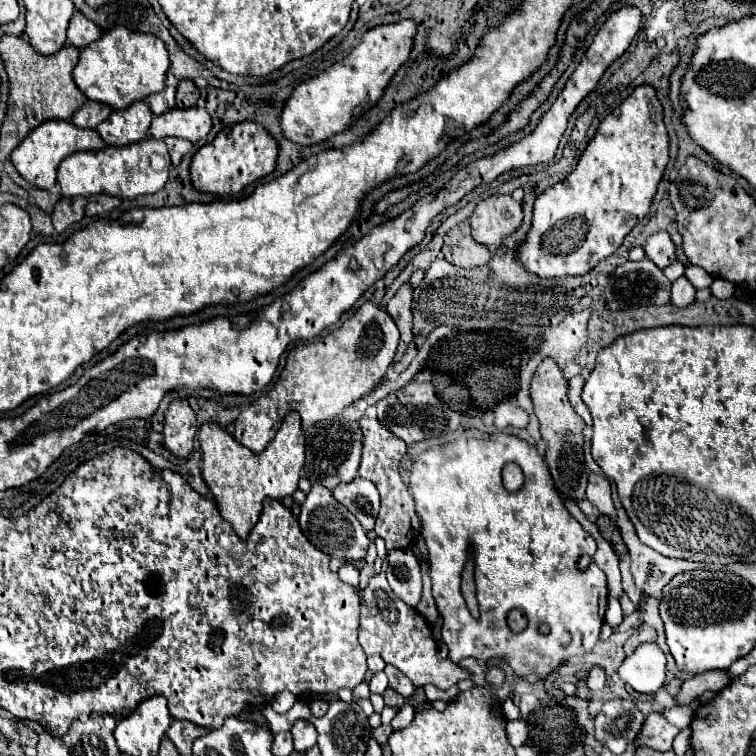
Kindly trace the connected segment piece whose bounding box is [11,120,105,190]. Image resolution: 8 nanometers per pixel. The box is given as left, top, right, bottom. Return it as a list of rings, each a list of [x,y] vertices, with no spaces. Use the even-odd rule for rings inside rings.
[[[47,120],[45,124],[37,126],[13,152],[11,152],[11,162],[15,164],[17,172],[33,186],[51,190],[53,184],[57,182],[57,168],[63,158],[69,154],[81,152],[81,150],[101,150],[105,148],[105,142],[101,140],[97,130],[91,128],[77,128],[69,120]]]

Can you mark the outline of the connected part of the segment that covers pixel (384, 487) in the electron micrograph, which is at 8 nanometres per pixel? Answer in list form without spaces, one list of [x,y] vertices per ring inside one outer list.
[[[361,418],[361,428],[363,428],[363,456],[361,456],[359,476],[371,480],[381,494],[381,510],[375,520],[375,534],[387,542],[387,550],[409,548],[417,540],[421,522],[415,510],[413,494],[403,484],[399,472],[399,462],[407,452],[407,444],[395,438],[393,434],[389,434],[387,428],[383,428],[377,420]]]

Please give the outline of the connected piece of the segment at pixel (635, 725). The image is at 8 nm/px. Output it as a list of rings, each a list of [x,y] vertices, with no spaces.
[[[611,698],[603,704],[603,710],[595,718],[595,736],[611,752],[621,754],[643,726],[643,712],[623,698]]]

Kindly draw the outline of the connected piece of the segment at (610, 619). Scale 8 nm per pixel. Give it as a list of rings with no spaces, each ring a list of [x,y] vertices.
[[[609,598],[609,606],[605,612],[605,622],[611,626],[611,630],[617,630],[623,622],[623,610],[617,598]]]

